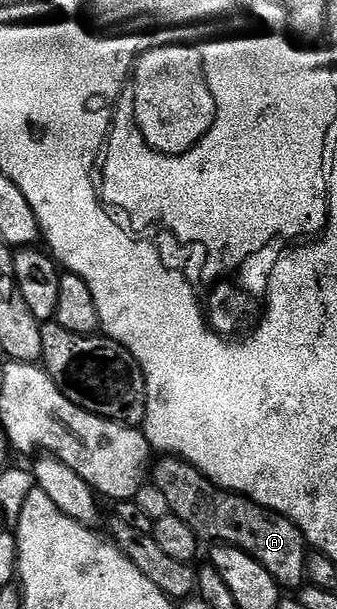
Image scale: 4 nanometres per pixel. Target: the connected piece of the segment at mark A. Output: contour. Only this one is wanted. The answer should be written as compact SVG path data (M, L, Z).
M160 456L154 462L149 477L157 491L165 495L170 516L181 519L181 523L192 529L196 537L207 543L232 545L253 555L253 559L257 559L257 563L261 563L261 567L273 575L280 590L298 591L303 588L307 579L305 563L309 546L301 531L288 517L262 509L258 503L239 493L220 489L182 457Z

